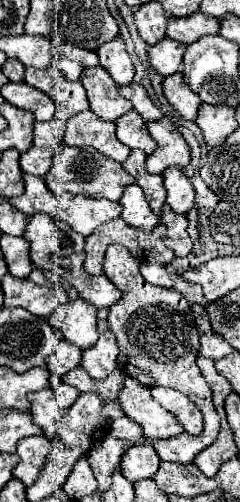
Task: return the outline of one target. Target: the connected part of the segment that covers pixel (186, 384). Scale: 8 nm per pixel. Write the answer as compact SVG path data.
M110 246L106 250L102 266L108 280L112 280L112 284L116 284L116 288L122 292L122 298L108 310L108 326L116 334L120 348L120 370L148 388L164 386L186 394L202 412L204 419L204 430L200 436L187 438L183 432L170 439L149 440L144 438L142 428L137 423L123 416L113 421L112 436L118 440L128 440L130 444L151 444L162 461L190 464L198 452L216 440L220 432L220 418L212 404L212 392L196 366L198 332L192 320L190 304L176 290L148 284L138 272L138 260L132 258L124 246Z

